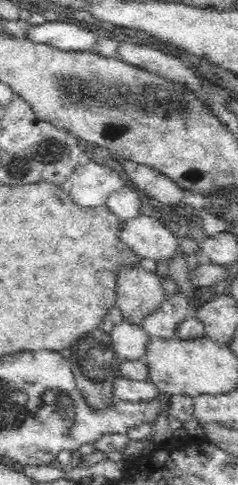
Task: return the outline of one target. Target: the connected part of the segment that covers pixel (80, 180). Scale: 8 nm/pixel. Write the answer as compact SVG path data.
M96 155L87 165L79 165L68 178L68 190L82 206L104 205L116 191L124 189L122 177L116 170L99 163Z

